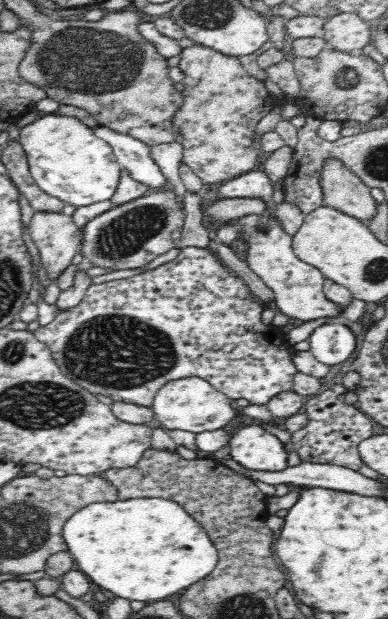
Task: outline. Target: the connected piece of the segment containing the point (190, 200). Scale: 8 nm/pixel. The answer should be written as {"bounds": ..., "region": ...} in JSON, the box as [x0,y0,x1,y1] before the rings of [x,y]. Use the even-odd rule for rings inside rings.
{"bounds":[175,191,213,250],"region":[[[187,191],[184,195],[186,219],[179,241],[175,241],[175,248],[183,250],[187,247],[211,249],[213,242],[209,239],[209,232],[203,226],[203,199],[197,193]]]}

